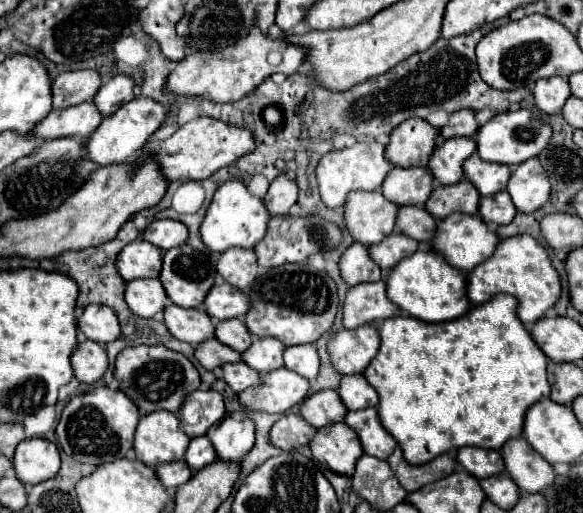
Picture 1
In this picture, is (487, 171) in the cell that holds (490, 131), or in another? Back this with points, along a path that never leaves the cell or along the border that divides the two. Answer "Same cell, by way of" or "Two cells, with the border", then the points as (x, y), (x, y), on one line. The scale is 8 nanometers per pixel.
Two cells, with the border (476, 153), (487, 162), (506, 164), (507, 166), (510, 166), (512, 168)

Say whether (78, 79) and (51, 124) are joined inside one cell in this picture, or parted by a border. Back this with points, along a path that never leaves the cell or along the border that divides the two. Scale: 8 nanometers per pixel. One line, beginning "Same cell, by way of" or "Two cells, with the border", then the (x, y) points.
Two cells, with the border (53, 108), (70, 108), (71, 106), (78, 106), (79, 104), (86, 102), (87, 100), (94, 99)

